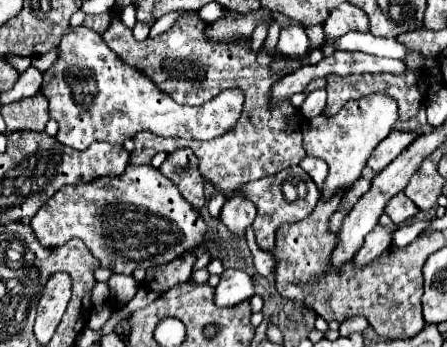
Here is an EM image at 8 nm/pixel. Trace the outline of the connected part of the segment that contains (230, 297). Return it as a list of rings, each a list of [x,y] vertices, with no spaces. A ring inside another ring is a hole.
[[[225,269],[219,285],[215,287],[215,303],[219,307],[231,307],[255,295],[253,279],[241,269]]]

